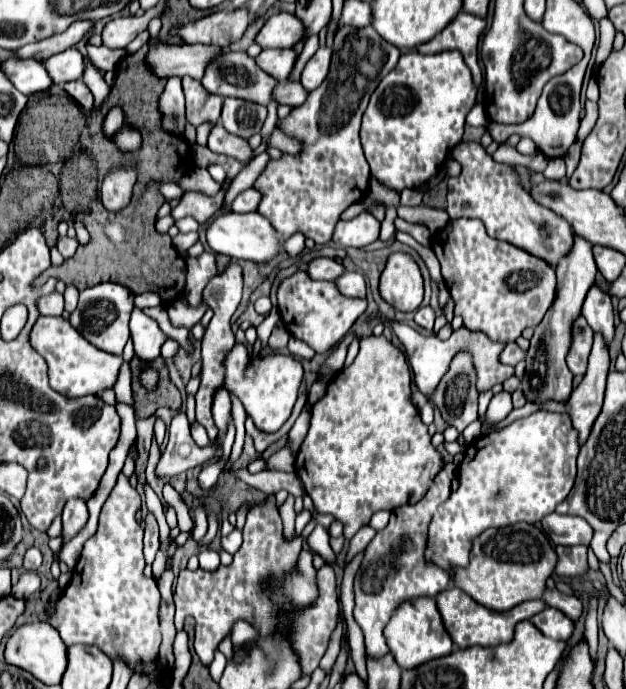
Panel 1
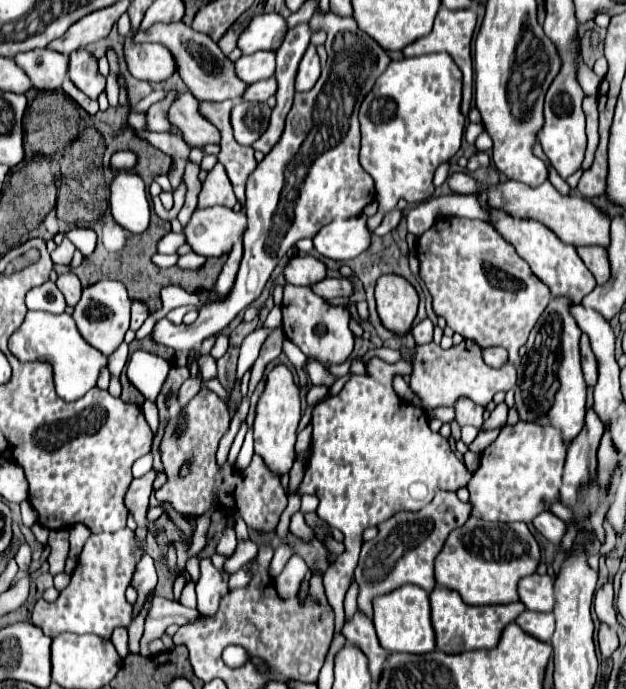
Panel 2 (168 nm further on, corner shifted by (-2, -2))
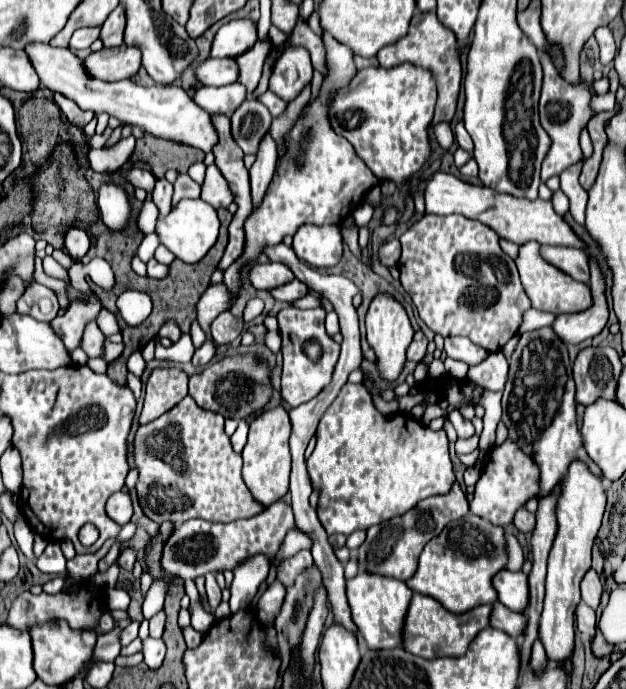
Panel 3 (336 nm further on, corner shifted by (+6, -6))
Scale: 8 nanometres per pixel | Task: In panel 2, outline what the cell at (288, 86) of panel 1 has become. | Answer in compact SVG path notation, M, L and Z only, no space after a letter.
M269 78L269 80L261 80L261 82L255 82L247 88L243 100L249 100L249 102L267 102L269 96L275 96L277 94L277 80L275 78Z

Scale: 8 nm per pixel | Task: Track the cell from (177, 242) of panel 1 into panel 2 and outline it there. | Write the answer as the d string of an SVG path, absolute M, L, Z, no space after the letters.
M169 232L167 236L163 236L163 238L159 240L157 252L161 252L161 254L175 254L183 244L185 244L185 234L183 234L183 232L179 232L179 234Z

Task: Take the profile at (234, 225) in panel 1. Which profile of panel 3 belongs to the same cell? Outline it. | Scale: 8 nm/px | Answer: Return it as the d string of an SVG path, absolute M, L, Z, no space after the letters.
M181 200L171 208L171 212L165 218L157 218L155 234L163 246L167 246L181 262L195 264L199 262L209 248L215 244L219 234L219 218L217 212L203 200Z

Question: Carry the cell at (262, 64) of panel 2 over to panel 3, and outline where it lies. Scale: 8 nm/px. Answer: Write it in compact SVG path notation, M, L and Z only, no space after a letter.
M207 58L203 62L199 62L199 66L195 68L195 78L197 84L205 84L205 86L225 86L225 84L233 84L237 80L237 64L231 58Z

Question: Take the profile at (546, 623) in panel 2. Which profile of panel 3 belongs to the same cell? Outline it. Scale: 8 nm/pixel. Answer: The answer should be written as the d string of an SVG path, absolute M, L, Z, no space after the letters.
M493 602L489 624L491 624L491 628L503 630L505 634L509 634L515 640L519 640L523 628L525 628L525 616L519 614L519 612L513 612L509 608L505 608L501 602Z

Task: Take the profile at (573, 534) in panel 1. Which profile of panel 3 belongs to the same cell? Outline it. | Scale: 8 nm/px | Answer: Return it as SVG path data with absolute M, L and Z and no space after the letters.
M519 508L515 512L515 518L513 518L513 524L519 532L531 532L535 528L535 514L527 512L525 508Z

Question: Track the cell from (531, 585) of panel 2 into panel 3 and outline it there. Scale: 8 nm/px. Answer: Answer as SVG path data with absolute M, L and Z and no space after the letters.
M501 570L493 576L493 588L497 588L497 598L513 612L523 612L529 602L529 586L527 574Z

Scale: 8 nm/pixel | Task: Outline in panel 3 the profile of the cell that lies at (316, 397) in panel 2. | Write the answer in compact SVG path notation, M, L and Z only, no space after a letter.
M289 306L279 312L279 330L283 338L283 376L281 376L281 396L291 408L297 408L311 398L315 398L331 380L333 368L339 358L339 344L331 340L325 332L325 310L299 310Z

